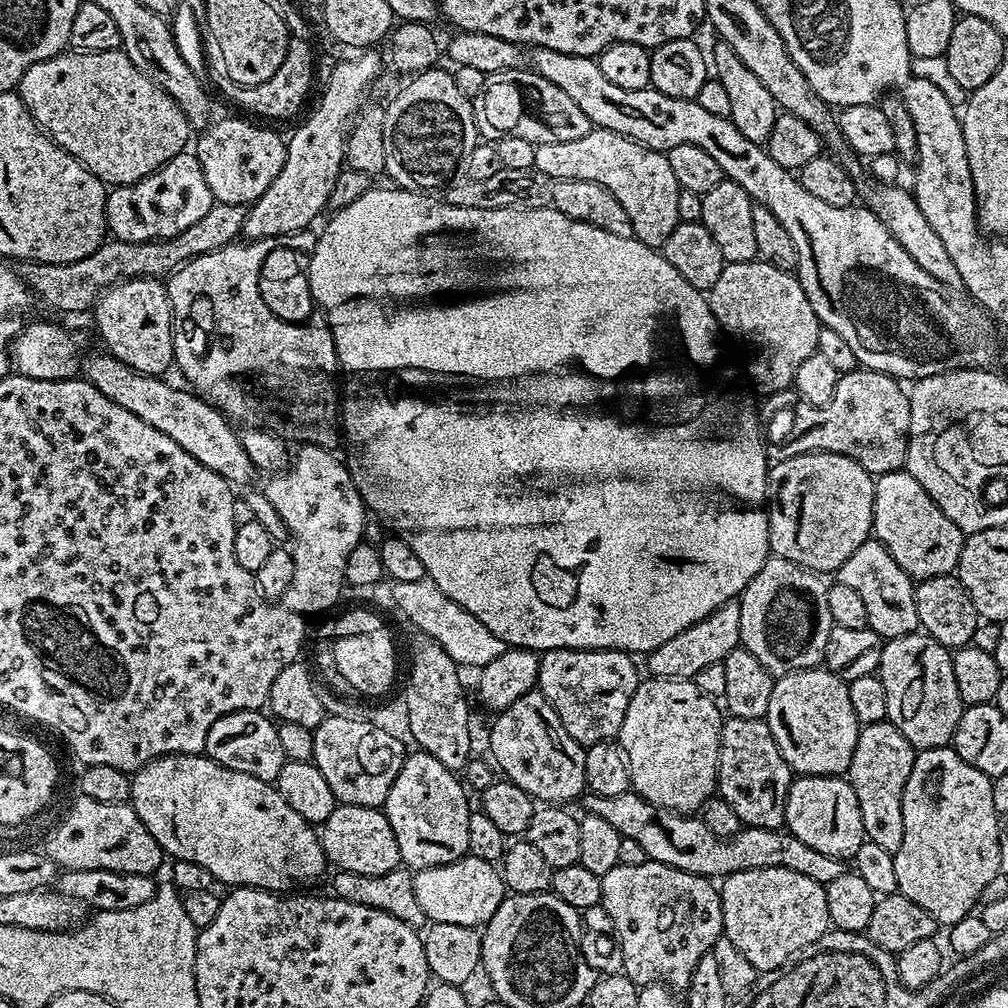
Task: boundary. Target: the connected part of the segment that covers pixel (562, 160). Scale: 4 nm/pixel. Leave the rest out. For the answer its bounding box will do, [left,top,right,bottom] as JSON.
[534,127,682,249]

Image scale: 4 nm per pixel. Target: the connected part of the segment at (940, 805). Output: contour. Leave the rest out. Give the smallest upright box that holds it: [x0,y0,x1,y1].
[894,746,1002,926]

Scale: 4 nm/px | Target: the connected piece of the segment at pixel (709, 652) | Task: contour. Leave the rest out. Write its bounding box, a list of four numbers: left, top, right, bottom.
[647,599,742,680]

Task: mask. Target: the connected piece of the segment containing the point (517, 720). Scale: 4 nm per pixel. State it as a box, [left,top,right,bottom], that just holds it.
[488,690,586,806]

